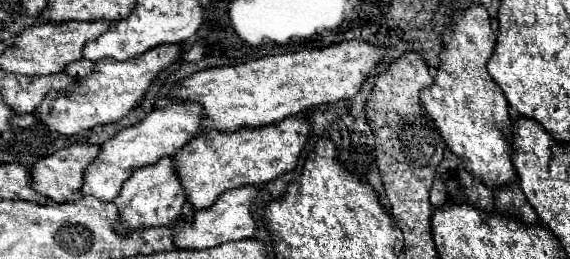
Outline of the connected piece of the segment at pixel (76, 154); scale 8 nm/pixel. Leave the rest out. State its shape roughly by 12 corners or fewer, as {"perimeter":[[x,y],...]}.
{"perimeter":[[71,144],[33,164],[31,186],[71,200],[99,146]]}

